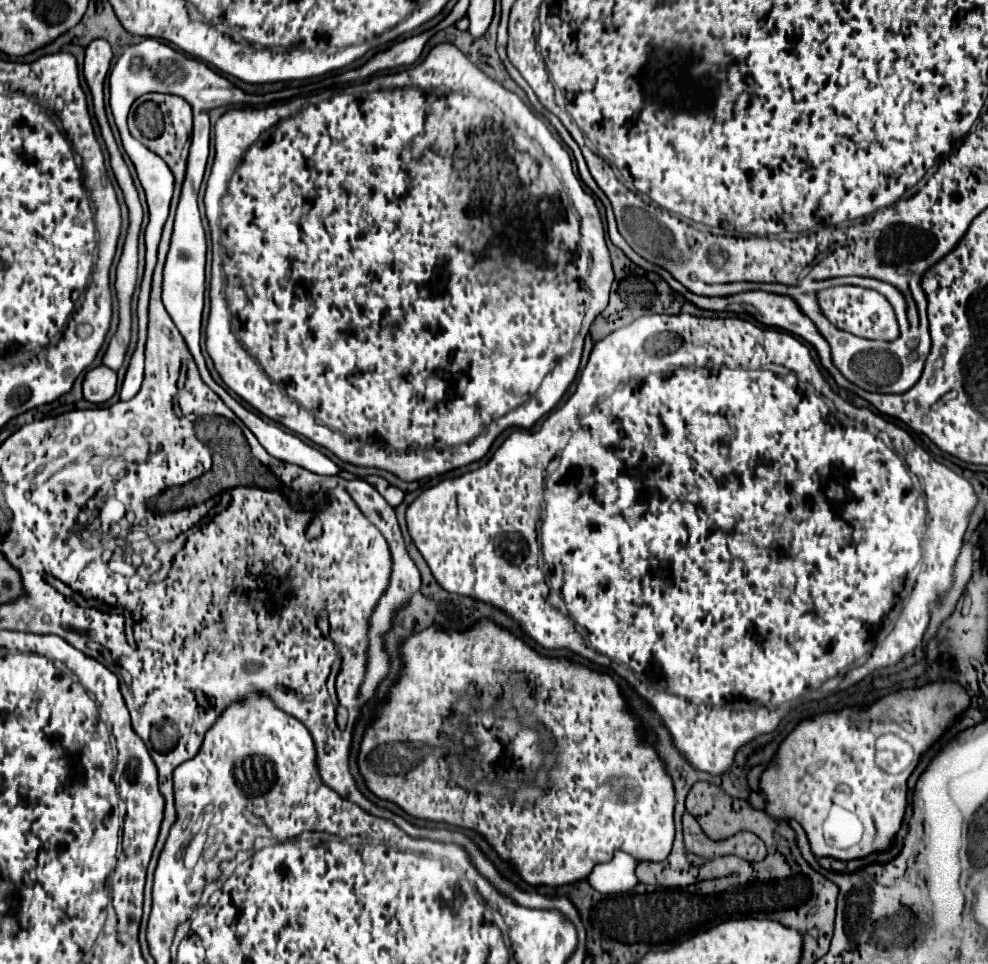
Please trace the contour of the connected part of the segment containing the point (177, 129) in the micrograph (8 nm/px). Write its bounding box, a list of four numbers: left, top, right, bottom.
[146,94,192,204]

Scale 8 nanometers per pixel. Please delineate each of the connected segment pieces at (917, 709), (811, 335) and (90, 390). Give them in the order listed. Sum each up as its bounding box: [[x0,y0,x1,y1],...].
[[760,680,970,860],[668,278,840,382],[82,366,116,404]]

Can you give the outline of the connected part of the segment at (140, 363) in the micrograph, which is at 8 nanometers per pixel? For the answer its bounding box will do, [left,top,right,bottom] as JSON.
[120,340,144,401]

